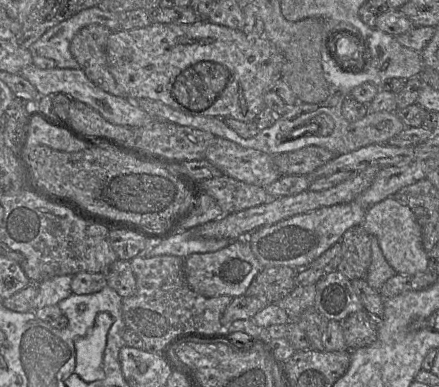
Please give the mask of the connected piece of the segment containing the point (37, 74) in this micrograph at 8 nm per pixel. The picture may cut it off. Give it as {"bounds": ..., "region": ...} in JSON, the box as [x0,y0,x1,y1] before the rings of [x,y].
{"bounds":[18,64,155,128],"region":[[[31,64],[23,68],[18,74],[32,84],[39,96],[63,93],[71,100],[77,100],[88,105],[111,124],[137,128],[146,126],[155,120],[147,112],[132,106],[125,97],[111,95],[94,85],[80,68],[66,69],[55,67],[53,69],[40,69]]]}

